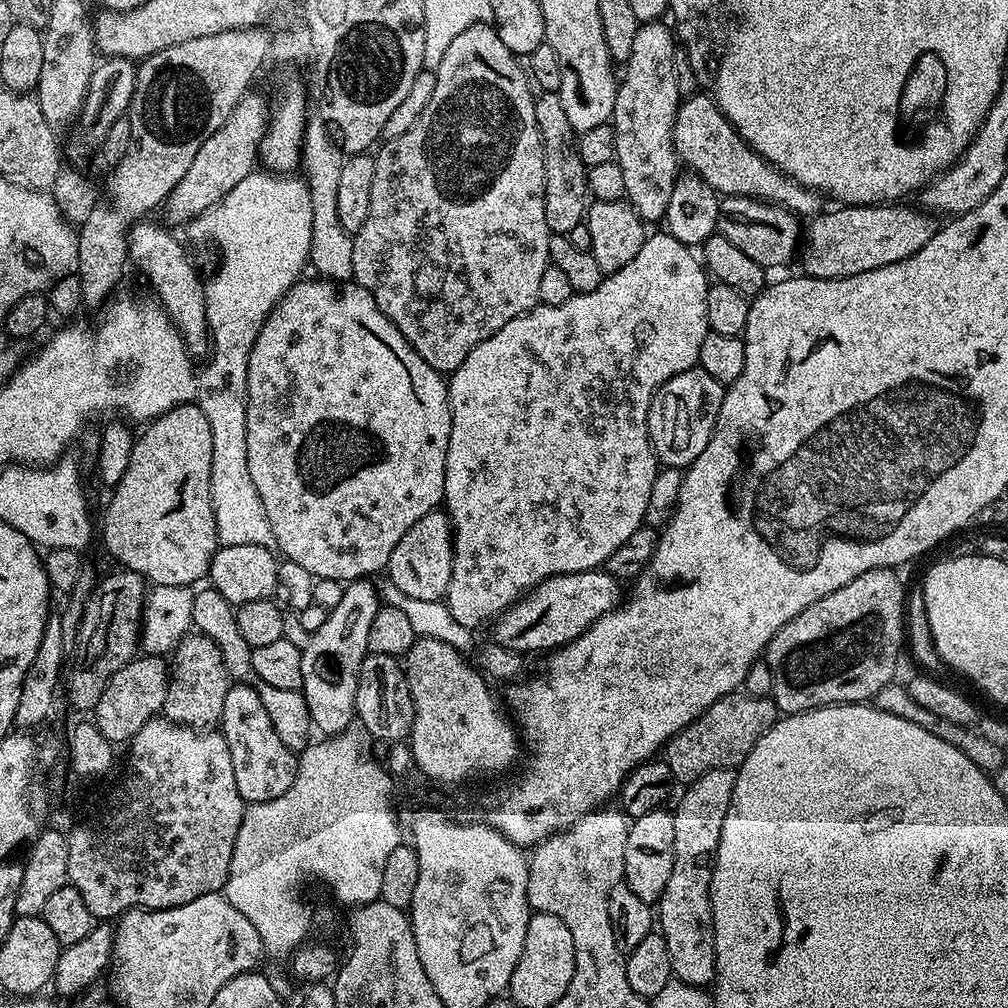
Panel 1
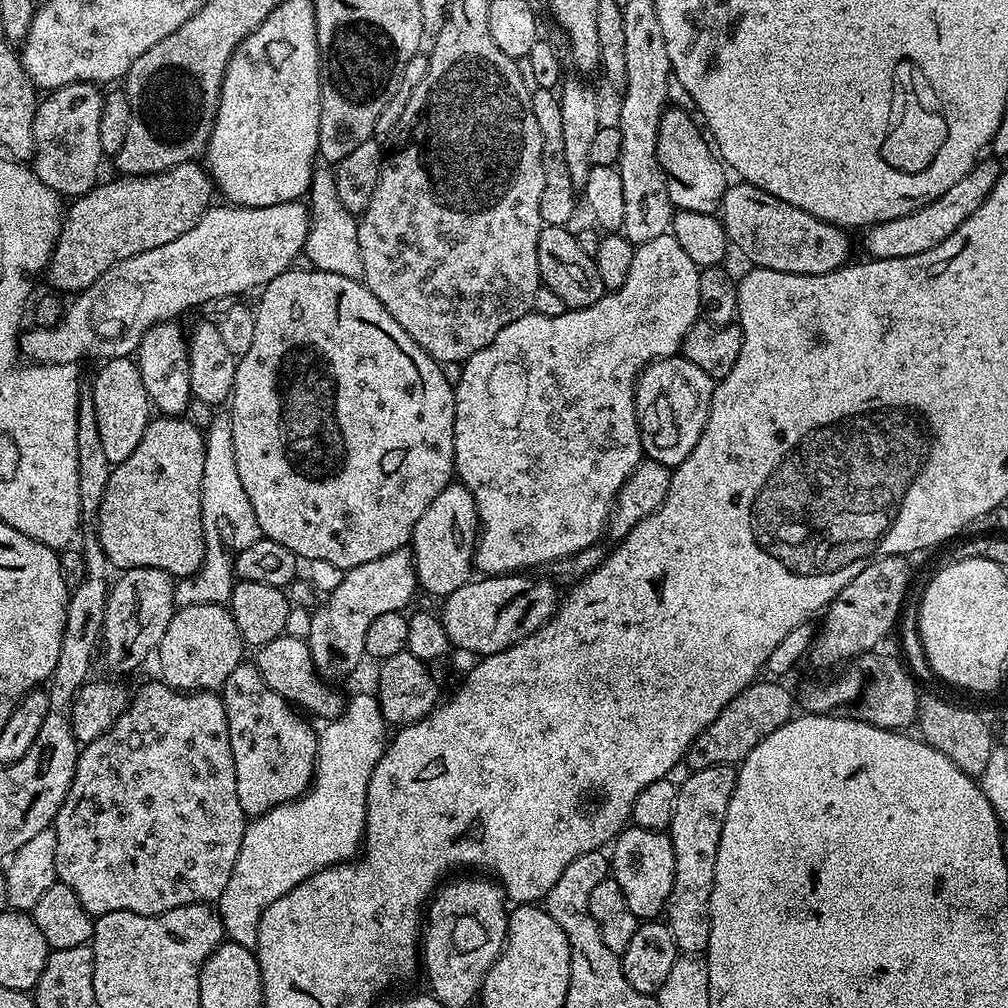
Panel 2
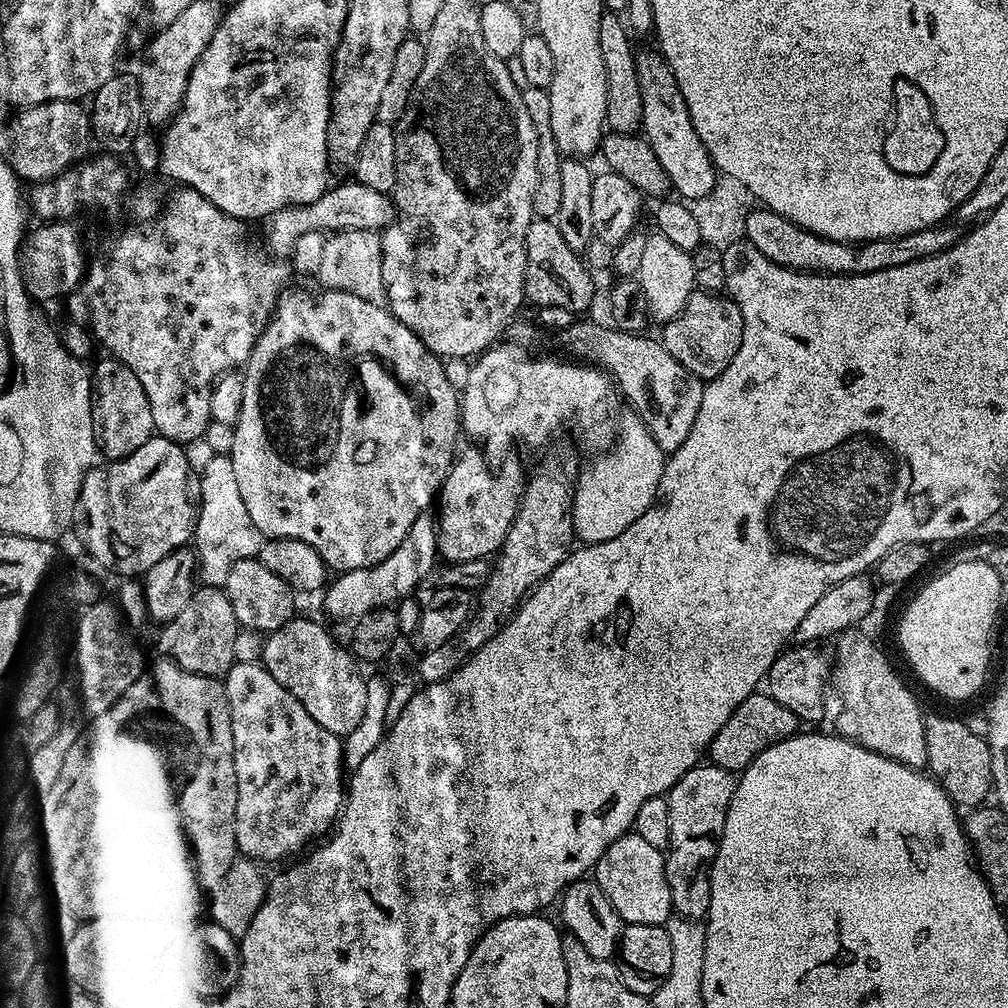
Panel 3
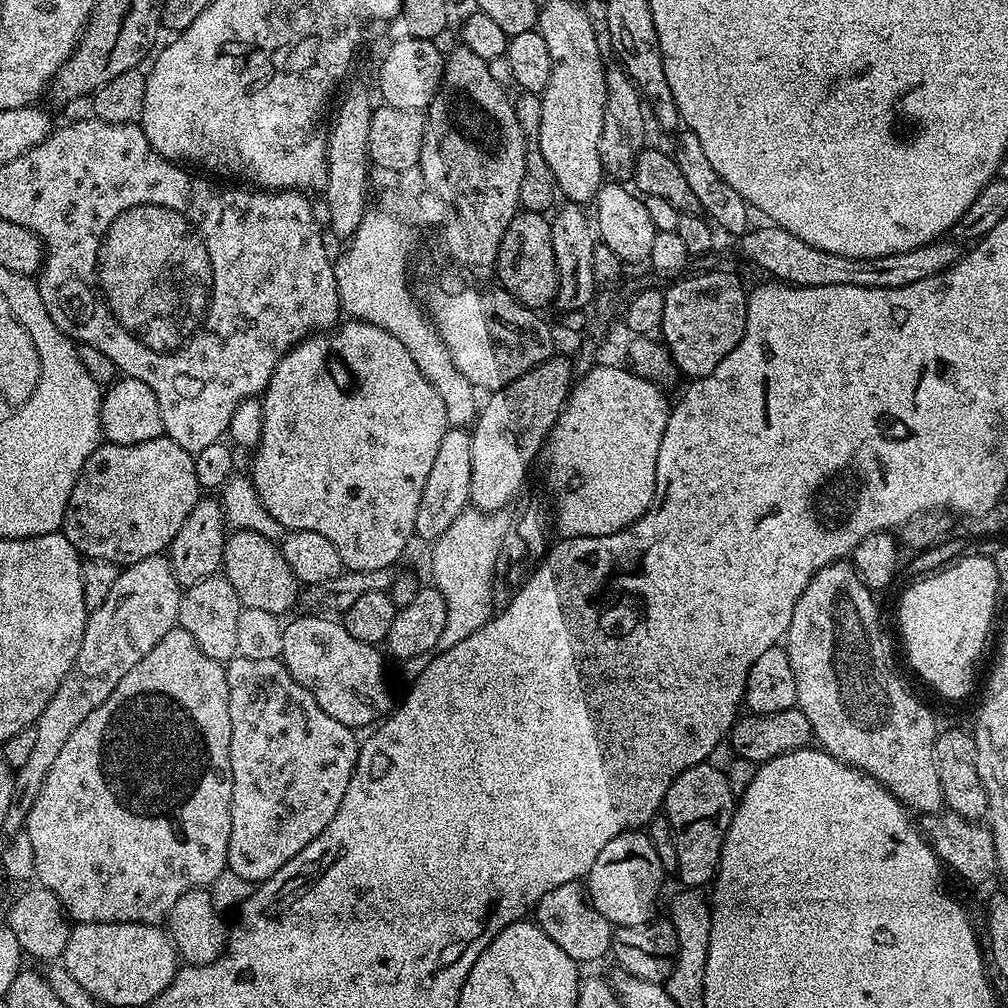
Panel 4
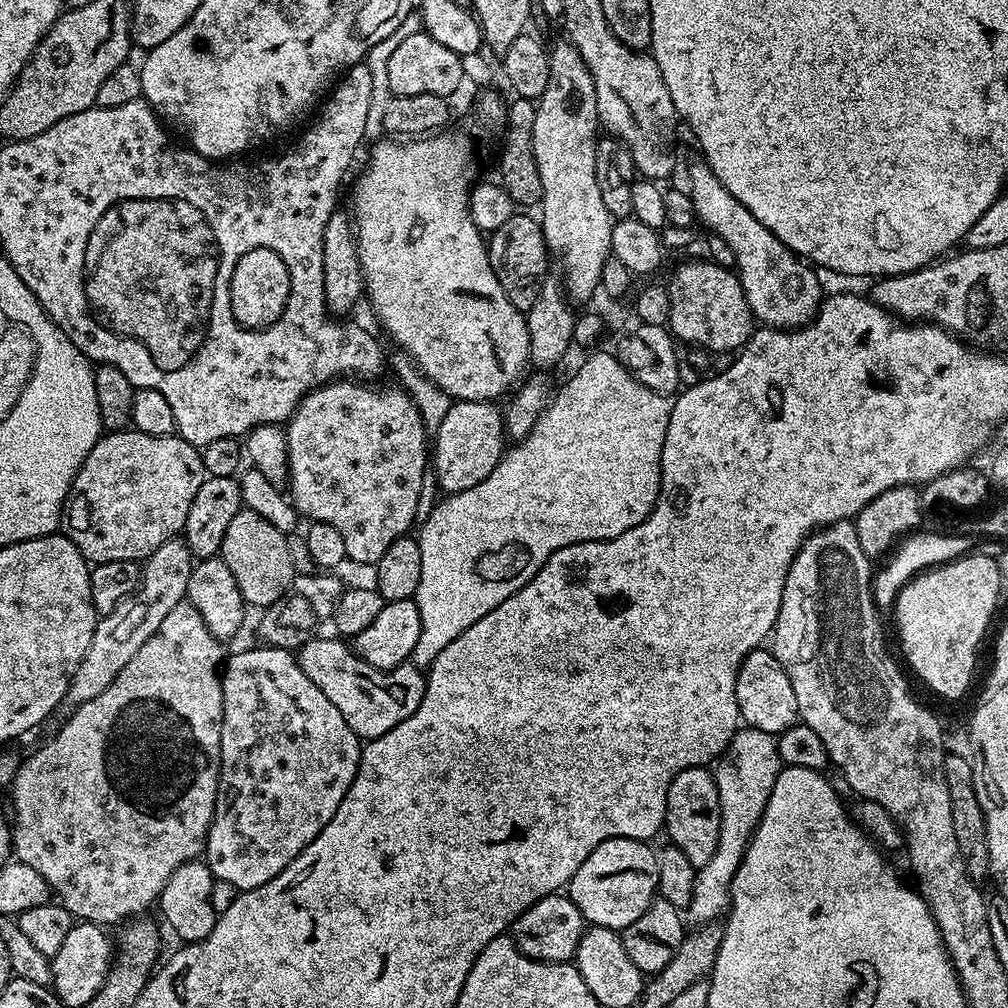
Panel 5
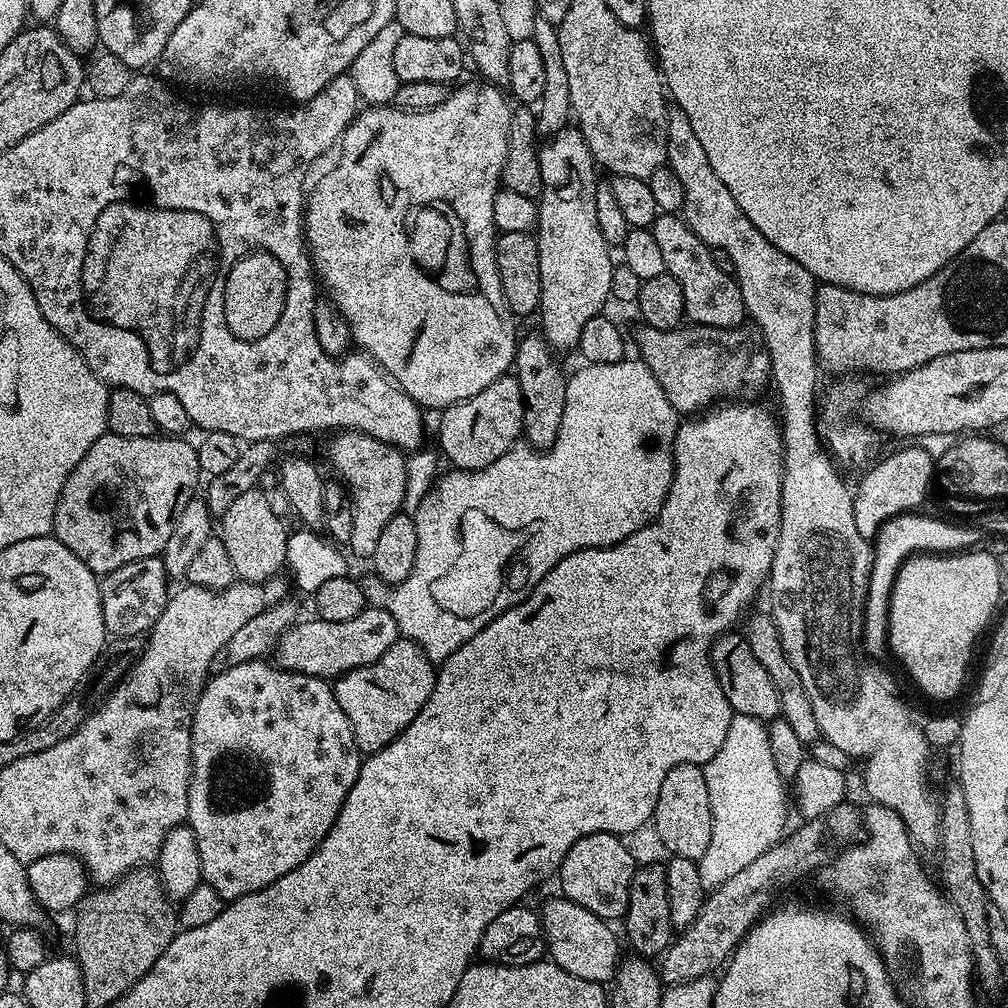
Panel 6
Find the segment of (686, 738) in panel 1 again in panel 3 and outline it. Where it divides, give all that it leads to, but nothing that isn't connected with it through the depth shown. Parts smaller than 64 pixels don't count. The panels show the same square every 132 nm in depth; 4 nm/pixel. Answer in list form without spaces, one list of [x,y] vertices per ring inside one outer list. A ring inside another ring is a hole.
[[[757,690],[746,698],[746,702],[736,707],[734,714],[726,718],[726,726],[722,726],[718,734],[714,734],[706,753],[707,759],[719,768],[739,774],[748,767],[751,760],[762,754],[762,750],[797,735],[799,728],[796,727],[801,727],[801,724],[802,721],[796,717],[794,710],[786,710],[782,702],[774,702],[774,698],[767,691]]]

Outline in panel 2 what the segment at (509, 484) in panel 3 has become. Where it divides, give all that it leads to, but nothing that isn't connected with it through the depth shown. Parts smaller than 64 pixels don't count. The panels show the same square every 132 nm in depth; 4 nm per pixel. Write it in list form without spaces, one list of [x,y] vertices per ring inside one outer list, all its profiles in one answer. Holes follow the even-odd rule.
[[[459,482],[448,484],[426,506],[426,514],[418,518],[412,531],[410,551],[416,568],[416,582],[432,596],[443,598],[454,594],[458,586],[468,583],[474,572],[476,537],[480,531],[480,519],[470,490]]]

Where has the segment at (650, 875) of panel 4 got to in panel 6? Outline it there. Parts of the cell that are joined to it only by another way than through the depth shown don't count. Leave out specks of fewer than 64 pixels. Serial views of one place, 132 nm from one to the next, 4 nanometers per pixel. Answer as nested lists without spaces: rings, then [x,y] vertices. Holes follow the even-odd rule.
[[[595,832],[578,838],[570,846],[566,858],[562,858],[558,869],[559,891],[578,906],[586,906],[590,914],[609,922],[616,922],[628,909],[632,879],[638,860],[614,832]]]

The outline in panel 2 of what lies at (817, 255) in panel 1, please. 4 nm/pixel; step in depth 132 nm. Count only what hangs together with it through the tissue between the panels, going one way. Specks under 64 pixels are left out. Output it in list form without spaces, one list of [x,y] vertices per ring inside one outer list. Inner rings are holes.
[[[981,159],[972,167],[970,174],[966,174],[966,178],[954,182],[954,186],[950,186],[950,190],[946,190],[946,194],[942,194],[934,202],[902,218],[890,218],[881,224],[871,225],[863,233],[867,255],[873,260],[910,258],[914,254],[934,250],[934,246],[946,242],[946,238],[950,238],[950,234],[954,234],[954,230],[958,230],[958,226],[962,226],[962,222],[966,222],[966,218],[970,218],[970,214],[974,214],[974,210],[978,210],[982,202],[986,202],[990,190],[994,190],[1002,171],[1002,165],[999,159],[991,159]]]

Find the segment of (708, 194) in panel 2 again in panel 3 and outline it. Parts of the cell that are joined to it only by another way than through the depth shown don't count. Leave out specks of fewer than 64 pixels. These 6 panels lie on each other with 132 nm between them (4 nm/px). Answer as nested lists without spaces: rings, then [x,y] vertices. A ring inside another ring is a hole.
[[[655,47],[636,52],[636,69],[638,87],[642,89],[642,135],[650,142],[658,162],[662,162],[662,170],[672,183],[671,191],[685,201],[698,202],[715,189],[718,173],[706,146],[702,146],[702,138],[698,138],[698,130],[694,130],[686,98],[678,90],[678,78],[674,78],[674,70]]]

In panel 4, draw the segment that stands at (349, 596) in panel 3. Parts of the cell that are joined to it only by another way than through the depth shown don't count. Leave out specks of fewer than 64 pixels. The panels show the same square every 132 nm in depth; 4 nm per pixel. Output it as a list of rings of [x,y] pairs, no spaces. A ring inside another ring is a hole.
[[[449,427],[446,438],[438,445],[438,455],[434,458],[434,466],[430,470],[430,478],[426,478],[426,486],[422,486],[422,502],[418,502],[418,518],[415,535],[427,542],[435,542],[439,536],[446,534],[450,522],[458,518],[469,507],[470,494],[470,446],[472,433],[467,427]]]

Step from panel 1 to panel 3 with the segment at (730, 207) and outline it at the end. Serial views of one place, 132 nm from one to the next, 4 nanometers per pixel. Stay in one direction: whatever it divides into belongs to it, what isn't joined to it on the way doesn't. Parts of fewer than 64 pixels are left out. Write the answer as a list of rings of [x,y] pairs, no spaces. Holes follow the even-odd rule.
[[[756,208],[746,215],[744,236],[771,261],[786,268],[813,274],[860,275],[880,269],[893,269],[894,266],[906,265],[907,262],[923,260],[946,251],[956,244],[962,235],[960,230],[956,231],[950,225],[936,225],[926,230],[915,231],[914,234],[896,236],[894,239],[867,240],[862,244],[840,243],[806,231],[777,212]]]

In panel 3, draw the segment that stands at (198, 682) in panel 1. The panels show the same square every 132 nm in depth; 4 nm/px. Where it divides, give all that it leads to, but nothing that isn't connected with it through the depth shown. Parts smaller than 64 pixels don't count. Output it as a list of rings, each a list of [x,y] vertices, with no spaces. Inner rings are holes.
[[[197,587],[195,594],[190,598],[190,602],[186,602],[186,610],[182,610],[182,614],[178,614],[178,618],[167,621],[161,628],[164,628],[160,632],[160,648],[164,651],[161,653],[167,654],[173,662],[182,666],[182,670],[203,676],[223,678],[227,676],[233,664],[237,663],[236,635],[241,635],[242,629],[236,623],[234,606],[230,606],[230,598],[224,592],[223,587]]]

